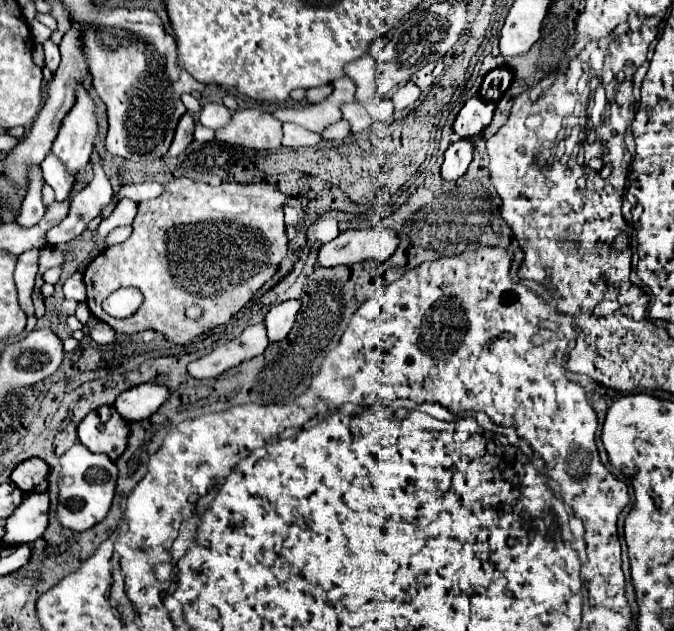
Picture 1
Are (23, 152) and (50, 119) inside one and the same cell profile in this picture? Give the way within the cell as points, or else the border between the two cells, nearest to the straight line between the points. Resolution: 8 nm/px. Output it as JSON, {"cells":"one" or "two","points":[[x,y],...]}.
{"cells":"one","points":[[38,135]]}

